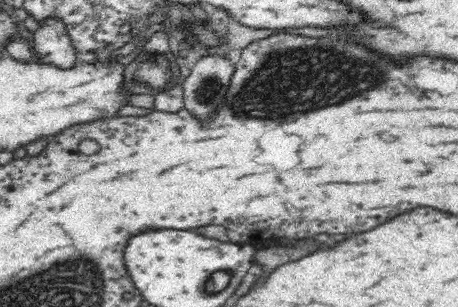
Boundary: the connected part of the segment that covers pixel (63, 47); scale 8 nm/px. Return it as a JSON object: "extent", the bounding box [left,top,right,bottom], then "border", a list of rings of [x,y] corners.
{"extent":[31,16,76,67],"border":[[[48,16],[40,20],[31,37],[34,51],[44,61],[52,61],[58,67],[70,67],[76,61],[76,49],[62,18]]]}

